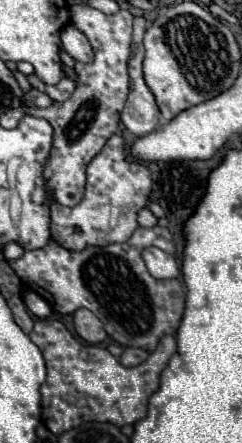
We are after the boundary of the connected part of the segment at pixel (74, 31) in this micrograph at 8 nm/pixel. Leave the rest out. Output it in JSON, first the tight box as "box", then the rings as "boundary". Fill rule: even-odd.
{"box":[60,24,94,64],"boundary":[[[68,24],[62,34],[60,34],[60,40],[62,40],[62,48],[78,62],[86,62],[90,64],[94,60],[94,52],[92,52],[92,46],[88,44],[86,36],[82,36],[82,32],[78,32],[78,28],[74,28],[74,24]]]}

